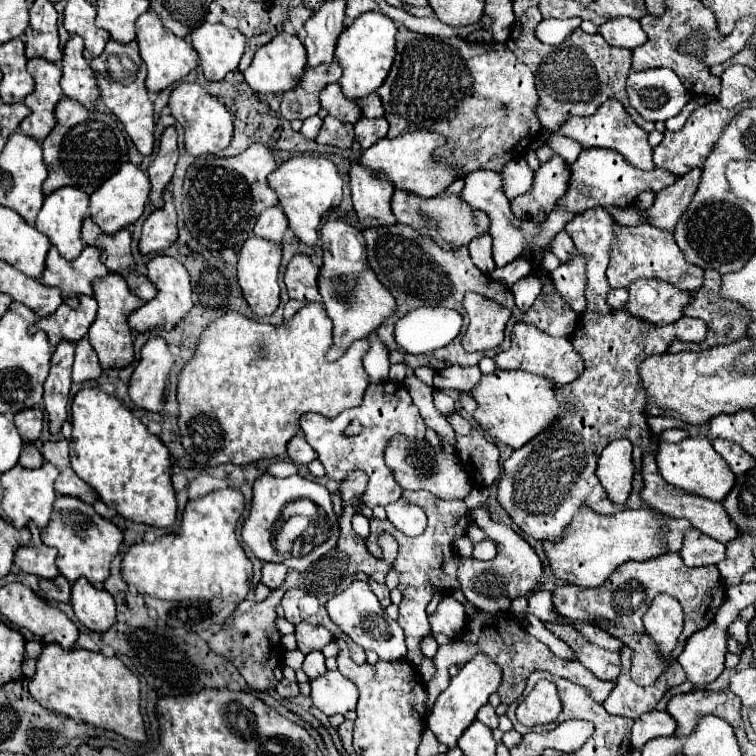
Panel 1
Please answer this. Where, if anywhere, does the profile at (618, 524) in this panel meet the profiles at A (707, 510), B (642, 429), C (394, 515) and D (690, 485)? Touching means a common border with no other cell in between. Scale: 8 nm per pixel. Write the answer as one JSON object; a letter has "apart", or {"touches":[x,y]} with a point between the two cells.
{"A":{"touches":[656,510]},"B":{"touches":[593,510]},"C":"apart","D":"apart"}

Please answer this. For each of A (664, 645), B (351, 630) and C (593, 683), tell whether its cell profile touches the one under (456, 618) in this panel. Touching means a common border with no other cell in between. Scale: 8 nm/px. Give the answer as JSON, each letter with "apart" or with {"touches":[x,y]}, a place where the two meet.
{"A":"apart","B":"apart","C":{"touches":[464,624]}}

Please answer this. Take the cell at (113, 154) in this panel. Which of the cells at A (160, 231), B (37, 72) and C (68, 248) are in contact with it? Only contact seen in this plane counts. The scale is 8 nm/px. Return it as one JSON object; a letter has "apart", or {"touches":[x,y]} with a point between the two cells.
{"A":"apart","B":{"touches":[55,119]},"C":{"touches":[68,186]}}

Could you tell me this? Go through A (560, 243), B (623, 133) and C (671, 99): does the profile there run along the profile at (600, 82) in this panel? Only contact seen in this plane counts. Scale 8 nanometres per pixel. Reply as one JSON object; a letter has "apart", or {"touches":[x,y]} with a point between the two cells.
{"A":"apart","B":{"touches":[597,109]},"C":{"touches":[630,105]}}

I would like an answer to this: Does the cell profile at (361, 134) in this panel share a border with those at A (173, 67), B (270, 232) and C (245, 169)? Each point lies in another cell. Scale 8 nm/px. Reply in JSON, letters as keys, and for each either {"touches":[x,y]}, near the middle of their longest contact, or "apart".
{"A":"apart","B":"apart","C":"apart"}

